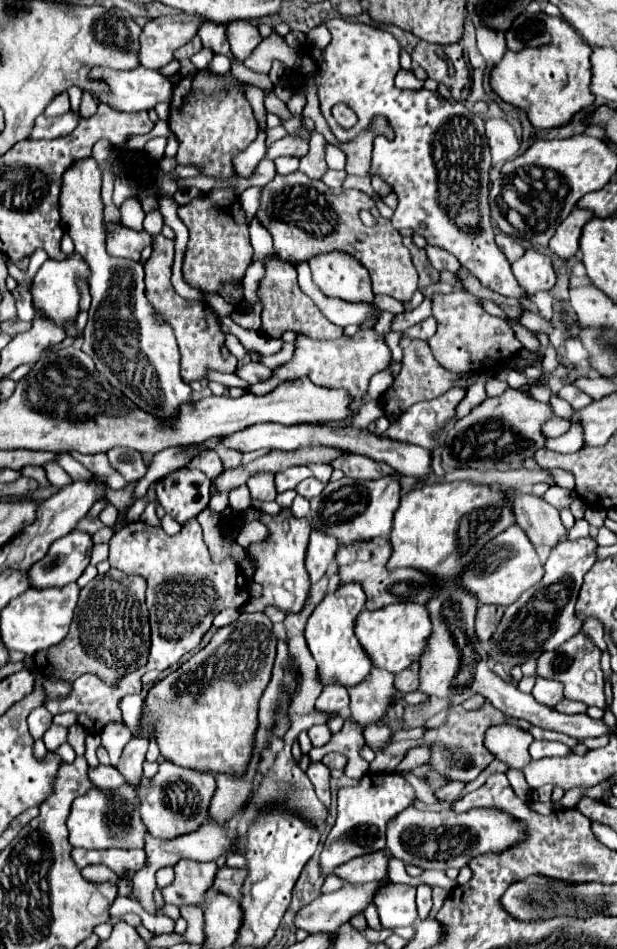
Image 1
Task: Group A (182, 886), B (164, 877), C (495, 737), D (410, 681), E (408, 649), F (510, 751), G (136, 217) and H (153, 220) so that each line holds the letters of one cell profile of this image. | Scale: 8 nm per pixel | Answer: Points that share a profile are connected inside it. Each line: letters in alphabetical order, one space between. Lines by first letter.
A
B
C F
D
E
G
H

